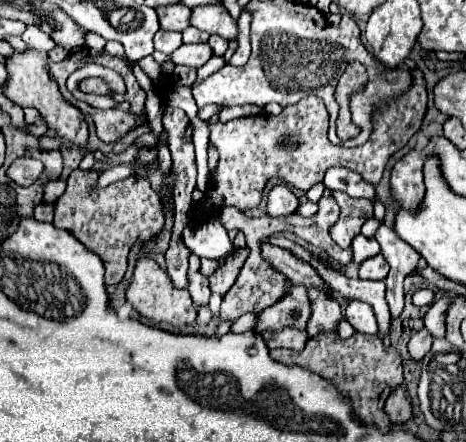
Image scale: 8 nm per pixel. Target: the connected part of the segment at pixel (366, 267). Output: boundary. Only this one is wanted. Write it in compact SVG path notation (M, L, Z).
M382 255L370 257L360 265L360 279L380 279L384 281L388 275L388 263Z

